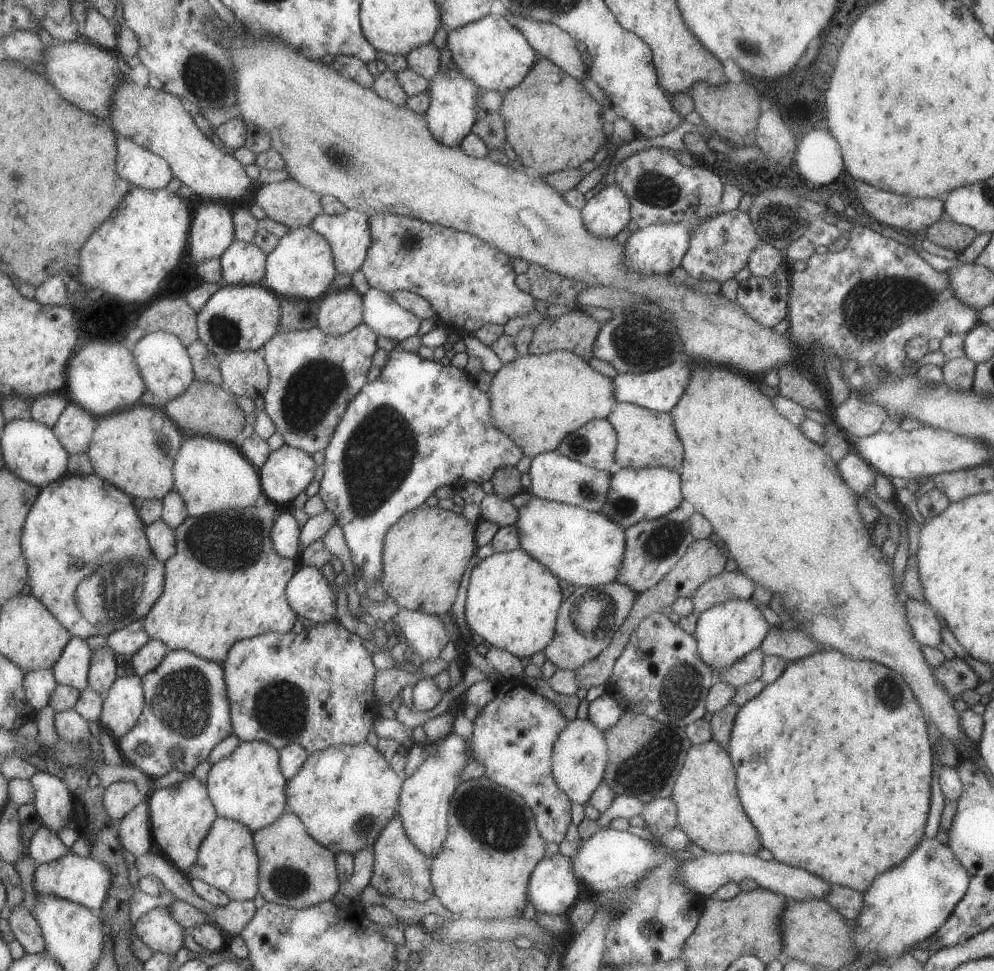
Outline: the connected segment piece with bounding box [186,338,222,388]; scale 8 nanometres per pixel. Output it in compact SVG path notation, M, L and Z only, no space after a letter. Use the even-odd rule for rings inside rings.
M198 338L186 346L186 351L192 364L194 380L207 382L221 388L222 376L218 367L219 357L210 353Z

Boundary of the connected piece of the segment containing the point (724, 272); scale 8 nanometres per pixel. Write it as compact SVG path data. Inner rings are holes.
M736 208L717 212L713 216L693 225L688 240L688 247L680 260L680 266L695 278L704 282L715 280L719 284L733 278L741 268L747 266L749 254L759 246L761 240L753 228L746 212Z

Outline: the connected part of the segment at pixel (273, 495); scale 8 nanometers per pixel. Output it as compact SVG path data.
M283 443L257 469L262 493L275 506L289 504L313 480L315 467L310 454Z

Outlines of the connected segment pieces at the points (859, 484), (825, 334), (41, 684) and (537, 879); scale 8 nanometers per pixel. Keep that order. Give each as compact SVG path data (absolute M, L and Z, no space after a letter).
M849 451L836 464L839 476L855 495L863 495L874 483L875 470L856 452Z
M855 225L853 229L846 233L847 245L845 250L840 252L828 253L814 253L805 261L806 266L803 271L793 271L789 279L789 298L788 311L786 318L788 319L788 338L794 343L794 346L799 353L813 352L814 348L821 348L823 352L823 359L827 356L837 356L840 362L847 362L847 360L855 360L858 370L872 370L881 375L894 373L903 367L903 360L906 358L904 346L906 341L913 337L923 337L929 340L930 338L937 338L941 340L943 337L949 335L962 336L970 331L977 323L977 312L971 307L965 306L955 298L953 294L946 271L935 271L924 259L921 259L917 252L913 249L902 245L901 243L889 238L883 237L868 227Z
M51 669L31 671L24 674L22 682L24 699L30 710L36 714L48 705L50 694L55 688Z
M557 852L543 858L531 871L526 902L533 906L535 912L563 915L577 900L579 886L570 858Z

